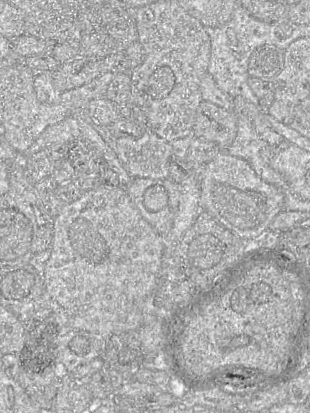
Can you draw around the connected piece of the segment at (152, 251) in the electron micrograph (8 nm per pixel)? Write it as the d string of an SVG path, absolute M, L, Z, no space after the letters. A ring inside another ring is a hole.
M100 185L95 190L83 192L79 199L65 204L53 221L53 242L45 265L44 285L49 296L64 309L69 319L69 328L90 332L104 340L116 333L138 331L145 315L156 310L155 296L164 269L164 238L142 217L128 193L120 187Z

